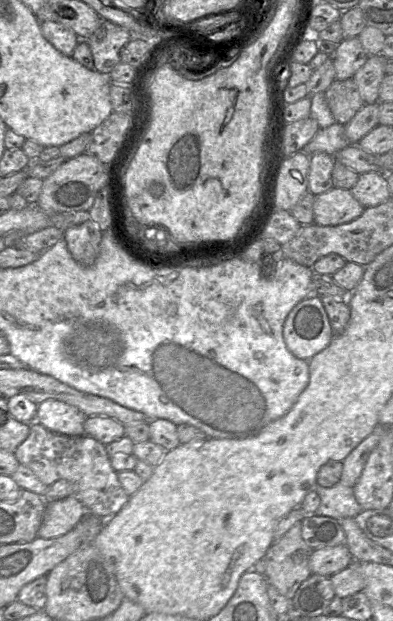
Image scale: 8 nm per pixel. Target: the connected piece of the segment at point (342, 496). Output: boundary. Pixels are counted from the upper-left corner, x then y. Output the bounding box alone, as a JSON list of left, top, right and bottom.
[305,482,363,520]

